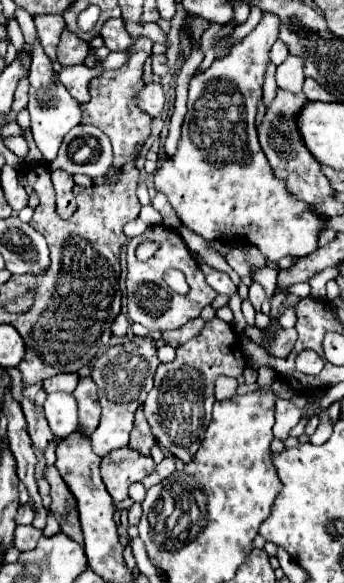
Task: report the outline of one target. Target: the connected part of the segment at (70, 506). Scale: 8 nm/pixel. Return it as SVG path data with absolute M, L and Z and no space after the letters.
M55 467L45 469L45 479L51 483L51 497L53 497L53 501L49 505L49 511L59 521L61 531L67 537L71 537L73 541L79 541L79 545L83 545L83 531L81 531L81 523L79 523L75 497L67 489L65 481L61 479L61 475Z

